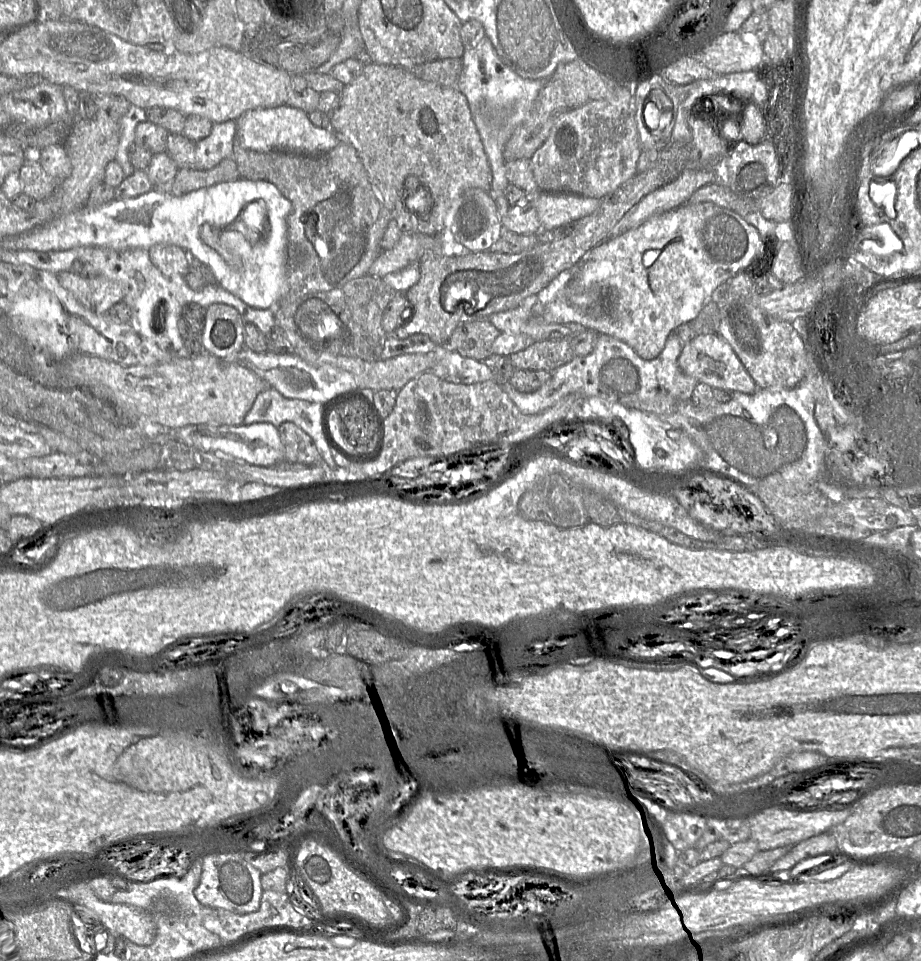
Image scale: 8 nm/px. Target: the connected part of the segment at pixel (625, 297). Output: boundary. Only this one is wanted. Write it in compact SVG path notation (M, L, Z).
M686 202L676 209L662 212L650 217L640 226L628 230L617 237L607 239L599 243L578 264L570 269L572 270L572 280L573 282L576 281L576 285L587 288L602 287L602 289L608 290L607 314L602 316L589 315L571 306L567 299L566 286L558 297L544 308L541 317L546 323L576 323L587 329L593 329L599 333L613 336L632 347L641 358L645 360L654 359L664 349L666 340L671 333L675 332L675 330L683 324L693 321L699 315L703 307L712 300L712 294L716 288L728 281L730 278L734 277L739 272L744 271L746 273L754 266L763 264L766 259L766 249L769 244L773 245L772 241L767 236L763 238L758 230L746 222L738 213L711 202Z

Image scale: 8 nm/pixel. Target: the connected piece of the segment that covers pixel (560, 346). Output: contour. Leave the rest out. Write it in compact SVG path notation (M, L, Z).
M569 335L560 341L535 341L524 350L511 354L509 360L515 369L553 372L572 360L572 339L573 335Z

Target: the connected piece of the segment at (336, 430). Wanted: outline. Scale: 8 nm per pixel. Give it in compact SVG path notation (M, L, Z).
M348 399L334 407L328 416L334 440L352 454L370 453L382 444L382 420L361 399Z

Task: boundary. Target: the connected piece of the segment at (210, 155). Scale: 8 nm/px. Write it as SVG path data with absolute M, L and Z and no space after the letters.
M237 121L214 124L210 134L197 142L194 168L209 170L219 165L233 153L237 137Z

